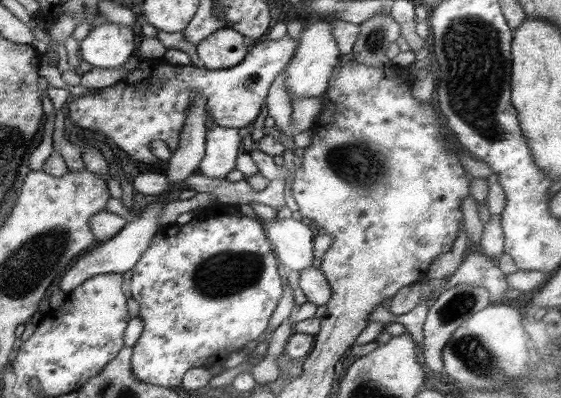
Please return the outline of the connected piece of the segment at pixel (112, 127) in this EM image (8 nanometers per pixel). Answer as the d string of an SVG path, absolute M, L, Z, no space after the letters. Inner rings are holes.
M288 34L278 40L259 40L254 43L253 48L246 51L245 58L242 58L238 64L230 68L220 70L204 69L200 65L171 65L163 58L144 58L139 55L139 48L135 46L131 56L135 58L135 67L129 70L122 80L116 82L112 86L97 89L79 91L70 89L63 109L68 113L69 119L74 126L80 128L88 128L94 132L104 134L108 140L111 140L126 154L132 156L137 161L142 161L146 164L160 163L154 155L149 152L148 144L152 140L163 140L169 152L174 152L178 148L179 134L182 132L186 113L193 100L193 94L197 92L205 98L204 110L207 120L216 126L242 128L254 122L256 116L262 108L262 102L265 102L267 90L274 77L281 73L287 66L289 60L293 57L294 51L297 48L296 41L290 41Z

